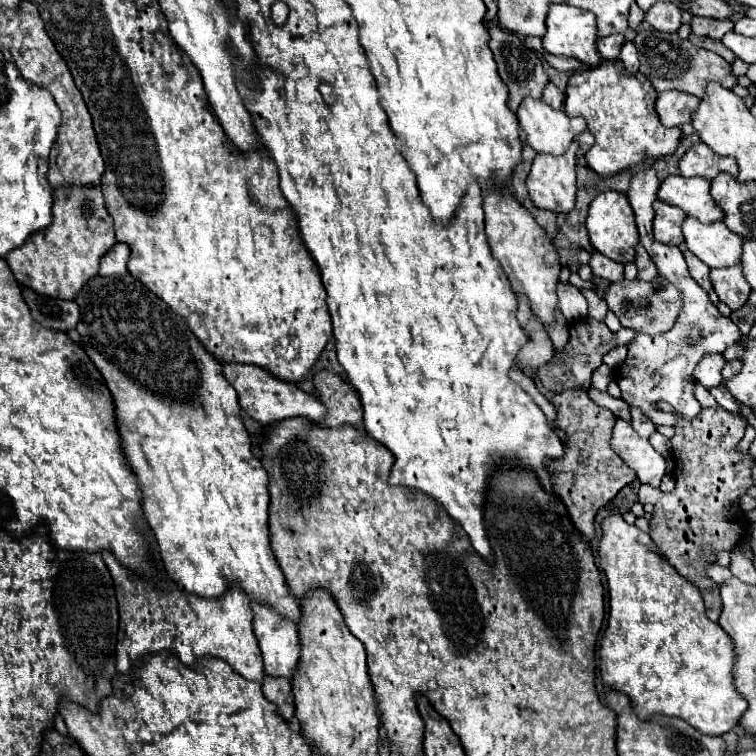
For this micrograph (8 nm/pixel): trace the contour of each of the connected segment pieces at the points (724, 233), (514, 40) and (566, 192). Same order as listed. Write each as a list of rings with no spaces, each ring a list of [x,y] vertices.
[[[685,218],[683,236],[687,248],[709,268],[733,266],[741,260],[743,238],[731,232],[725,222],[703,224],[695,218]]]
[[[489,24],[487,30],[489,30],[489,36],[491,36],[489,48],[491,48],[493,56],[495,56],[497,66],[499,66],[499,76],[501,76],[503,84],[509,88],[509,106],[511,106],[513,112],[517,112],[517,106],[521,104],[521,100],[523,100],[525,96],[541,98],[541,92],[543,92],[545,84],[549,82],[549,78],[547,78],[547,74],[545,74],[543,64],[541,64],[541,60],[537,58],[537,54],[535,54],[533,50],[529,50],[517,34],[507,32],[507,30],[503,30],[503,28],[497,26],[497,24]]]
[[[577,142],[561,156],[537,154],[527,176],[529,198],[537,208],[553,212],[569,212],[575,206],[575,154]]]

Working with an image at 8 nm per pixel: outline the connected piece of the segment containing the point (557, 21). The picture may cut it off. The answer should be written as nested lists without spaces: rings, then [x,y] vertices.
[[[553,4],[547,14],[543,48],[549,54],[577,58],[589,66],[599,64],[597,22],[589,10],[569,4]]]

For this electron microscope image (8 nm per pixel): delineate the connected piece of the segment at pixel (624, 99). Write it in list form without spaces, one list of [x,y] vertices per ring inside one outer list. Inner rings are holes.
[[[605,60],[601,66],[575,72],[565,90],[565,114],[581,116],[595,136],[593,148],[585,154],[591,170],[599,176],[613,176],[643,160],[673,154],[681,140],[681,128],[665,128],[655,112],[657,92],[643,74],[629,74],[621,60]]]

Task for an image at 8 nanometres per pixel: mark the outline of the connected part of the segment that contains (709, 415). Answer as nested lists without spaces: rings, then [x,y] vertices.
[[[721,406],[701,408],[691,422],[687,422],[687,418],[677,418],[675,436],[671,438],[671,452],[677,466],[675,490],[669,494],[663,494],[661,490],[639,490],[639,502],[655,506],[649,536],[667,562],[701,590],[707,616],[713,622],[719,620],[723,606],[719,586],[705,574],[703,566],[715,562],[719,550],[733,550],[747,536],[749,528],[747,516],[739,508],[739,496],[753,486],[753,460],[749,454],[735,452],[745,428],[747,422],[741,414],[731,414]]]

